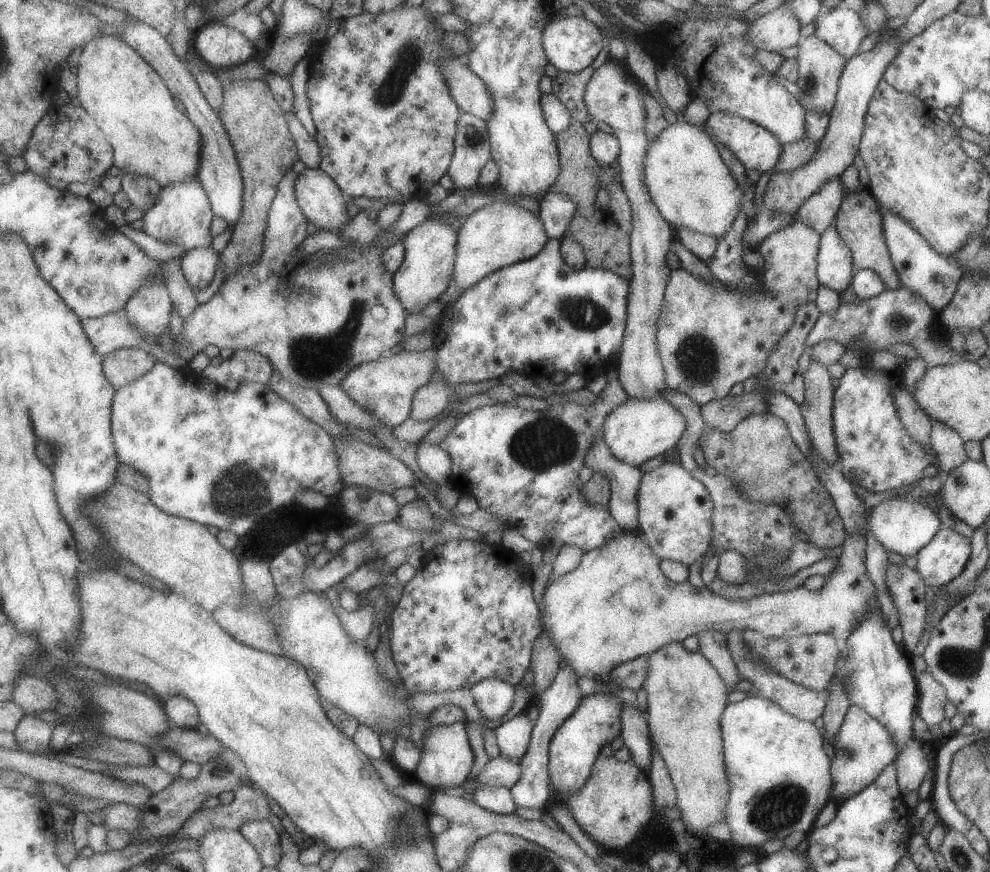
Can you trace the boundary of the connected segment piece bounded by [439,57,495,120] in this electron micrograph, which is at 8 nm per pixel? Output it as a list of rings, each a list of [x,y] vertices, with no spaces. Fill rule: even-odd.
[[[446,57],[439,64],[442,66],[444,74],[446,74],[448,84],[451,86],[455,99],[459,102],[464,112],[472,112],[476,116],[488,120],[492,116],[495,102],[487,82],[470,68],[470,65],[468,65],[463,57]]]

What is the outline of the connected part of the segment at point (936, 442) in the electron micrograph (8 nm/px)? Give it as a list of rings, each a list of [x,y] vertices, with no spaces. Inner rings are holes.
[[[932,420],[930,442],[943,477],[969,459],[964,449],[965,440],[954,429],[941,422]]]

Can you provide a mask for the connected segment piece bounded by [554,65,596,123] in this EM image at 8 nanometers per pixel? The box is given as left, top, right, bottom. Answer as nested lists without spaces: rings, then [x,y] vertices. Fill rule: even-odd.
[[[590,65],[579,73],[563,71],[558,78],[554,79],[554,93],[556,93],[568,105],[576,121],[594,121],[589,115],[584,102],[584,93],[592,78],[596,65]]]

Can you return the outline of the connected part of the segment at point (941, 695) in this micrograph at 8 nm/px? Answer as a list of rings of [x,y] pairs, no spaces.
[[[926,670],[915,675],[919,701],[917,713],[929,727],[940,724],[944,720],[944,705],[947,694],[945,686],[936,680],[936,677]]]

